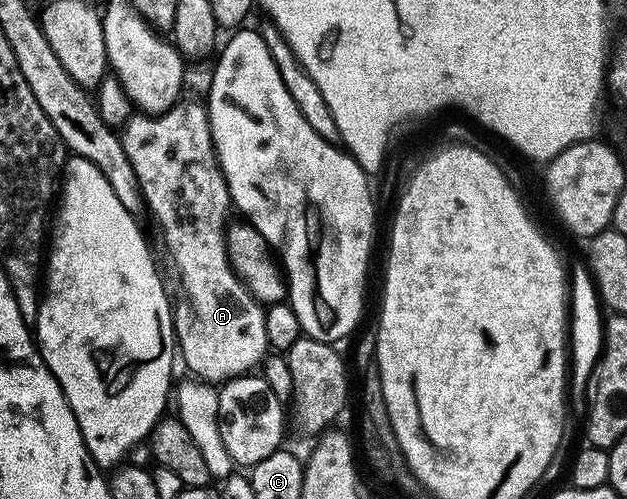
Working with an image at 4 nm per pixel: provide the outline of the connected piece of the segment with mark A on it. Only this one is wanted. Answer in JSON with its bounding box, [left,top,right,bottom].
[121,101,269,381]

